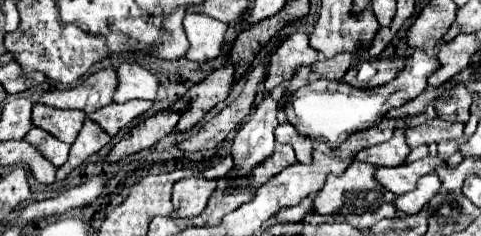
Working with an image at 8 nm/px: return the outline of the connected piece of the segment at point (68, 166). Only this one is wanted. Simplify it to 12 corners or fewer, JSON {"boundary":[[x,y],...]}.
{"boundary":[[87,119],[59,167],[63,181],[89,155],[101,151],[111,137]]}

